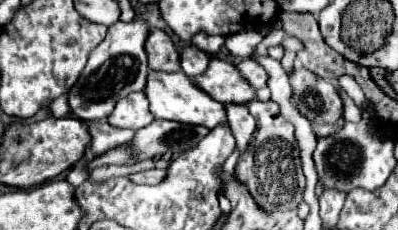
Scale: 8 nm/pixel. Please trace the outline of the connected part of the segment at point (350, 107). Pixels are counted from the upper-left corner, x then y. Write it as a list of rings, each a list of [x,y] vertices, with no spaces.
[[[337,85],[337,91],[339,91],[339,95],[341,95],[341,99],[343,99],[343,117],[347,119],[347,121],[359,121],[359,107],[351,101],[351,97],[347,97],[347,93]]]

